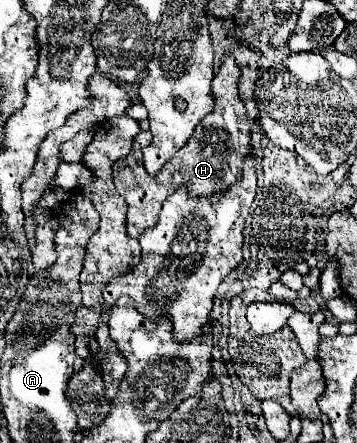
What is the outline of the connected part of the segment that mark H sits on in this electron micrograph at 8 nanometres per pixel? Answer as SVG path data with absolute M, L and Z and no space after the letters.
M223 56L221 66L213 78L213 100L215 100L213 112L209 112L199 122L195 134L187 140L187 144L177 154L173 154L173 158L167 160L165 166L155 176L147 174L141 150L133 150L129 152L129 156L113 164L115 188L129 206L127 234L131 238L139 238L147 228L153 228L157 224L163 202L181 186L187 188L191 198L201 198L201 196L221 194L227 190L227 186L235 184L241 178L243 162L251 152L251 146L249 146L249 122L245 118L245 106L237 90L239 76L241 74L235 60Z

